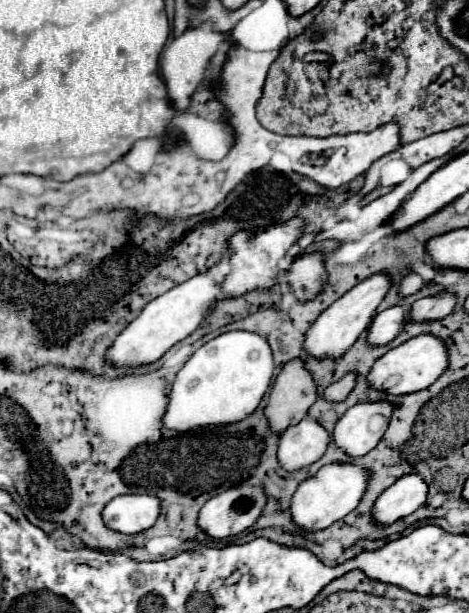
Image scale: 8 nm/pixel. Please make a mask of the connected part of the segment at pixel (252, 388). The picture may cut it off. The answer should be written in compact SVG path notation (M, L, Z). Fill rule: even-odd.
M226 332L198 348L176 374L162 418L168 430L190 432L202 426L224 426L248 418L266 394L274 372L268 342L254 332Z

